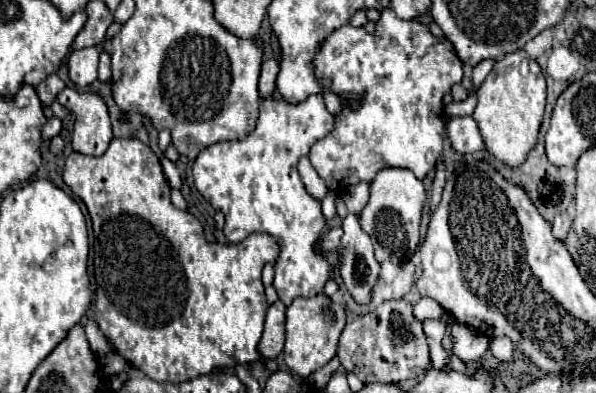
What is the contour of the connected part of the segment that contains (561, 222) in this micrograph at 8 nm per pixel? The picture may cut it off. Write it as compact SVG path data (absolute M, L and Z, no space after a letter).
M562 212L558 214L558 218L554 218L552 222L552 232L558 240L566 240L566 234L568 234L568 228L570 228L572 220L570 220L570 214L568 212Z

